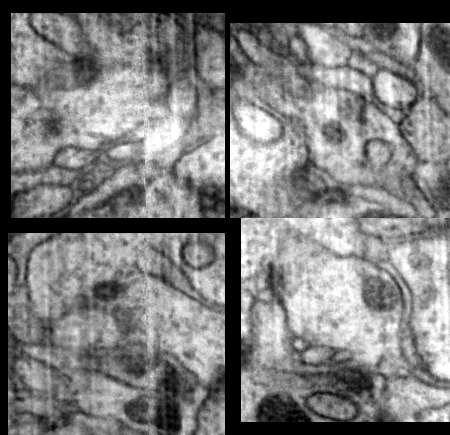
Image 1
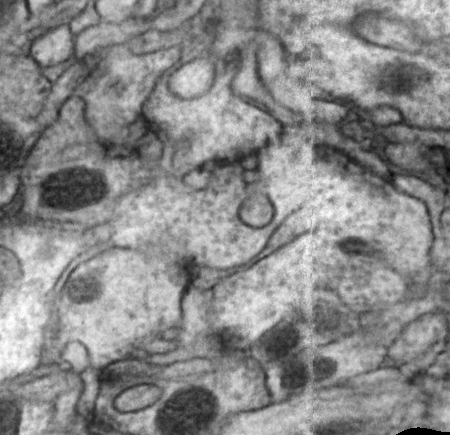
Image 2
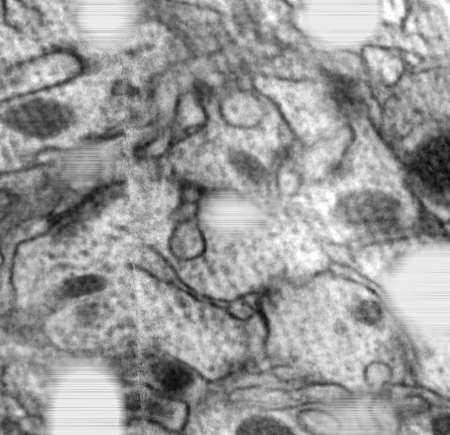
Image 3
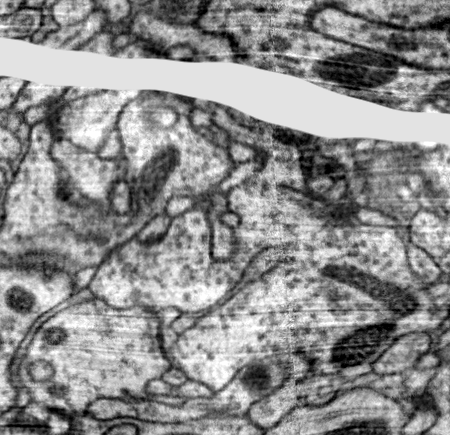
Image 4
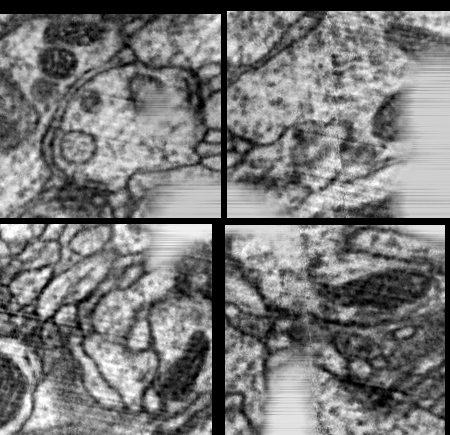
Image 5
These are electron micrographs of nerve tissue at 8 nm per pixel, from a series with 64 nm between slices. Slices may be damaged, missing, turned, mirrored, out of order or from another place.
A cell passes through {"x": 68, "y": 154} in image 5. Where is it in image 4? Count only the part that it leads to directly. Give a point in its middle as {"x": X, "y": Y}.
{"x": 41, "y": 371}

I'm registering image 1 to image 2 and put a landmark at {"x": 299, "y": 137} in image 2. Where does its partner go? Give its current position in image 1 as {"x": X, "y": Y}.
{"x": 156, "y": 178}

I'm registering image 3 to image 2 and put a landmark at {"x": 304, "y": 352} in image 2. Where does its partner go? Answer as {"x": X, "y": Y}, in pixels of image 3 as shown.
{"x": 148, "y": 387}

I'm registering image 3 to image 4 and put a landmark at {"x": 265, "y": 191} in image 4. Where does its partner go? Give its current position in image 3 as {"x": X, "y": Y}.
{"x": 140, "y": 187}

